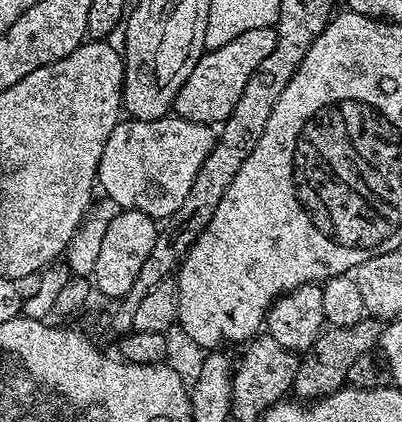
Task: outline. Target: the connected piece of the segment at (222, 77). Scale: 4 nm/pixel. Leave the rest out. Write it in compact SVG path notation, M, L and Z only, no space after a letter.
M273 27L244 30L244 34L228 42L228 46L203 52L200 62L196 62L196 70L188 74L188 82L184 82L176 94L173 115L197 124L221 125L232 114L236 102L240 102L240 94L244 94L244 86L252 74L256 74L260 62L276 50L277 41L278 34Z

